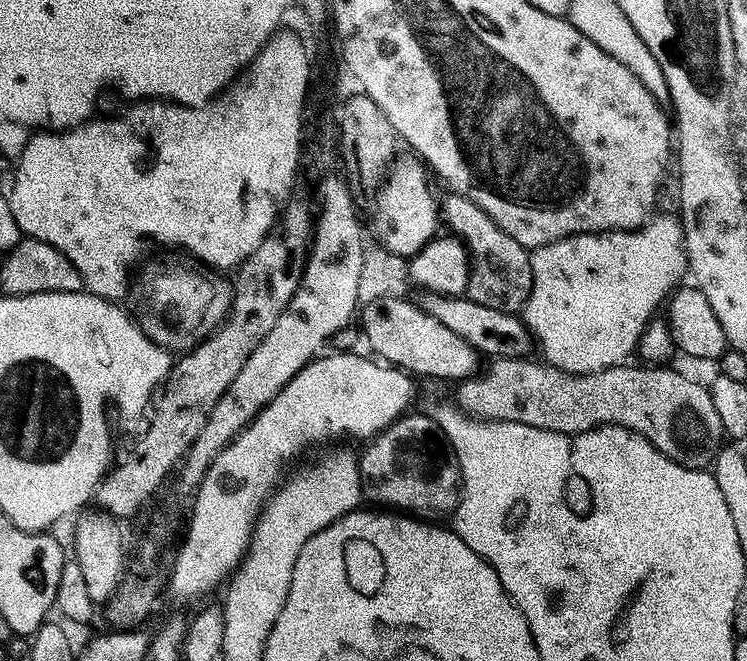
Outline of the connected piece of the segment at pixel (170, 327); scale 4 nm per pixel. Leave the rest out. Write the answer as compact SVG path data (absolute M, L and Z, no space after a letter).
M156 260L148 265L145 263L139 269L140 277L137 280L135 277L130 288L131 299L136 299L136 323L159 348L167 348L172 354L183 354L195 348L201 340L205 340L210 333L220 327L220 323L232 307L232 284L224 281L219 271L196 262L188 263L192 264L183 264L180 260Z

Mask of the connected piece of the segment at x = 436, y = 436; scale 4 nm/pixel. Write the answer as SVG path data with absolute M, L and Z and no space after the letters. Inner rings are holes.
M401 418L371 437L368 449L358 456L360 490L365 501L387 506L417 518L451 517L460 505L462 481L456 451L435 422L411 424Z

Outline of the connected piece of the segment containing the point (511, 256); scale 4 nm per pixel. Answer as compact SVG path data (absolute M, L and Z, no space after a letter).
M448 194L445 200L443 197L442 220L445 225L452 224L451 231L461 241L484 240L470 256L466 289L468 299L491 308L519 309L532 289L532 258L529 249L510 238L510 234L503 232L473 200L465 196Z

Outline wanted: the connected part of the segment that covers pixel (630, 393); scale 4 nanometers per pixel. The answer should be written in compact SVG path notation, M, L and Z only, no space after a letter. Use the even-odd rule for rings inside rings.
M496 358L489 363L492 365L485 372L477 371L467 380L459 381L455 385L455 407L465 416L475 416L478 420L518 422L534 426L538 430L561 432L569 438L605 426L628 428L639 436L645 436L663 456L669 456L674 462L684 464L687 468L707 469L722 447L725 439L724 427L722 418L718 416L718 409L714 406L711 391L705 385L703 388L698 381L675 372L672 366L631 368L631 363L625 362L601 372L563 372L539 359L528 359Z

